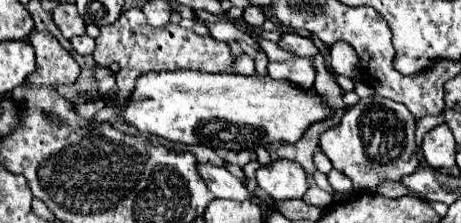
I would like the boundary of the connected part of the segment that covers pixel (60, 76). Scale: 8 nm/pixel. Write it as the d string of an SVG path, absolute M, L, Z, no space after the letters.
M32 31L28 41L36 51L36 71L26 79L28 85L32 87L58 85L58 83L72 85L78 79L80 75L78 63L58 43L58 39L52 33Z

